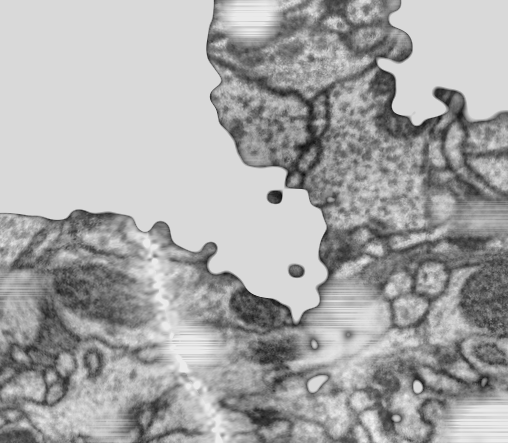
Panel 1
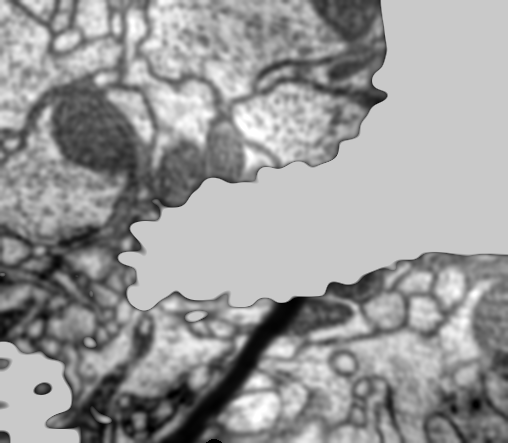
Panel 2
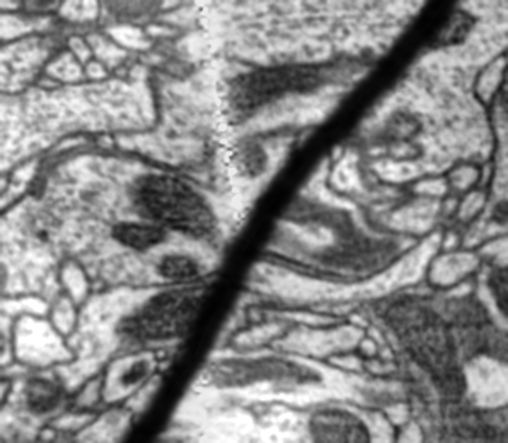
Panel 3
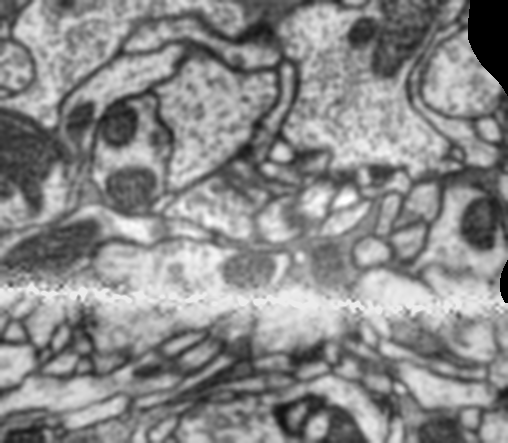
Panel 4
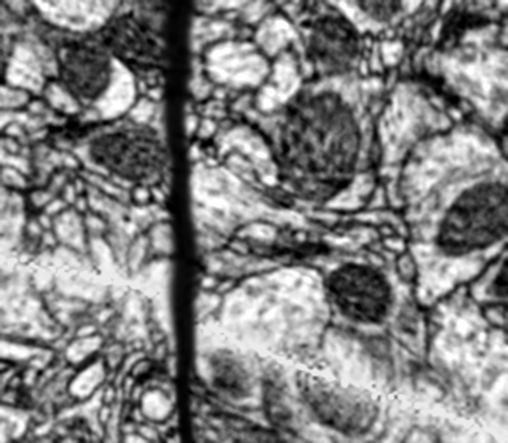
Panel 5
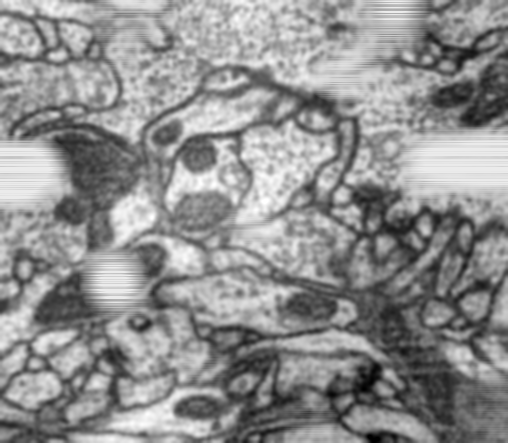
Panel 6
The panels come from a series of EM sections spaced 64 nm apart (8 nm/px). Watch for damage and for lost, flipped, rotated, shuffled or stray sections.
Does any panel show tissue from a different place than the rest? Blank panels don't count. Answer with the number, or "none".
5

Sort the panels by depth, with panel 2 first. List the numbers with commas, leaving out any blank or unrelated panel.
2, 1, 4, 6, 3

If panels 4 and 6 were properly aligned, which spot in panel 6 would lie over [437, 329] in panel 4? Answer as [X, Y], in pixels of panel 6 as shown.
[459, 399]

